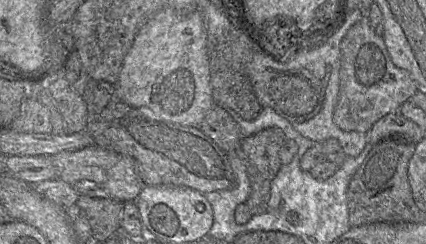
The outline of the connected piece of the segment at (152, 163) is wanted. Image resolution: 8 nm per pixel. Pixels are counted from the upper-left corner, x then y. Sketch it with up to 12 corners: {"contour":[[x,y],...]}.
{"contour":[[114,85],[82,97],[95,146],[144,186],[230,190],[228,154],[198,127],[150,118]]}

